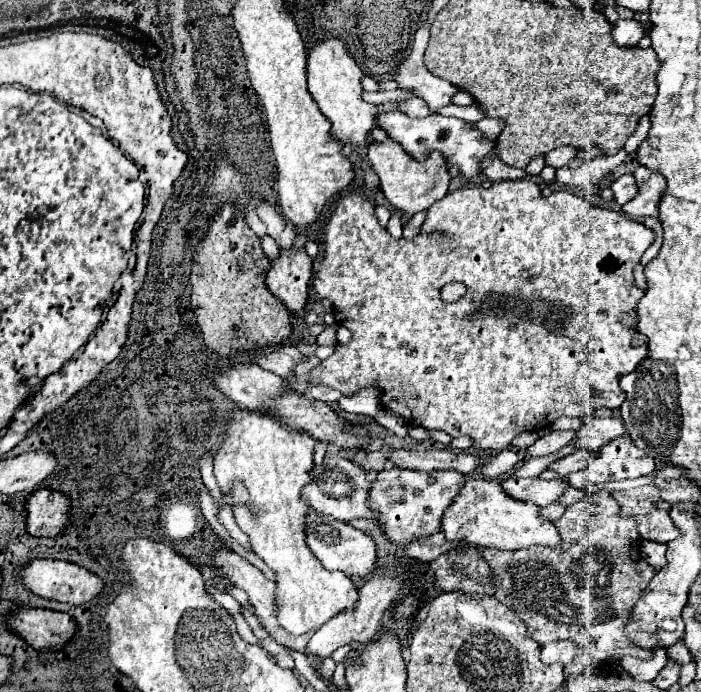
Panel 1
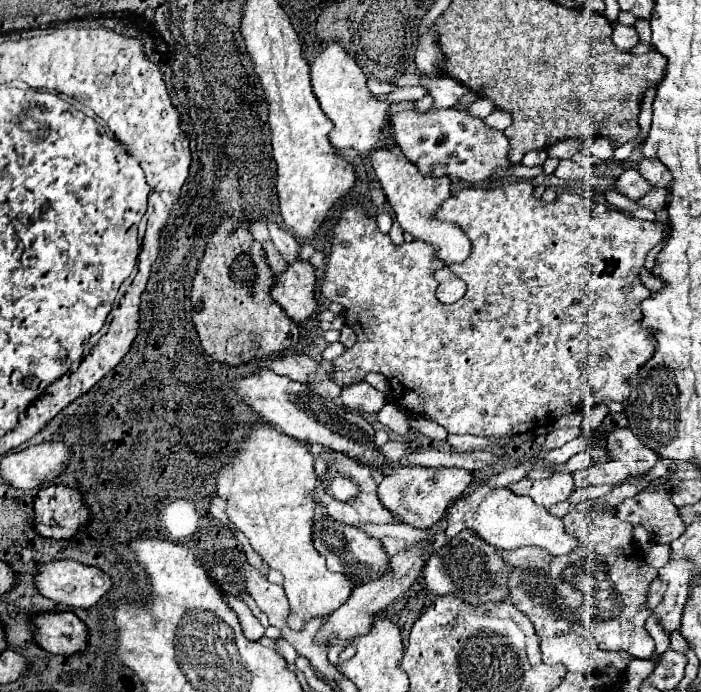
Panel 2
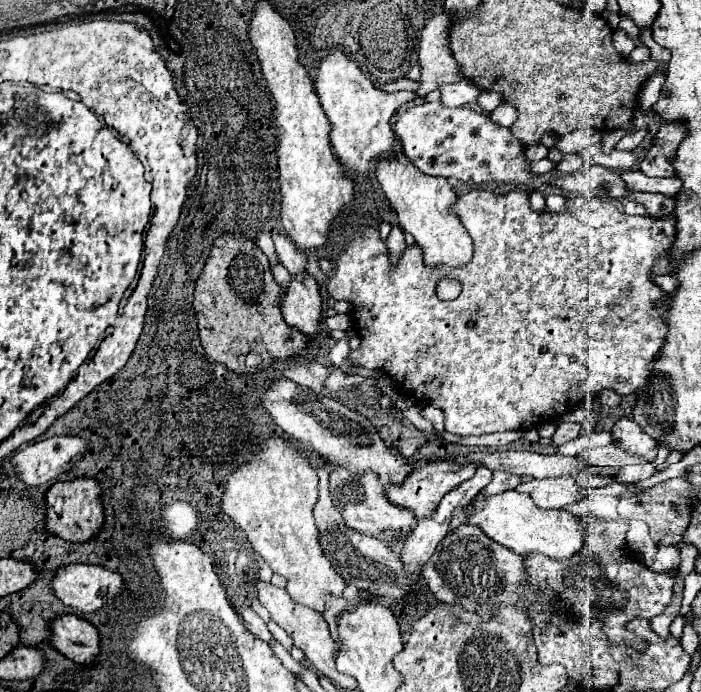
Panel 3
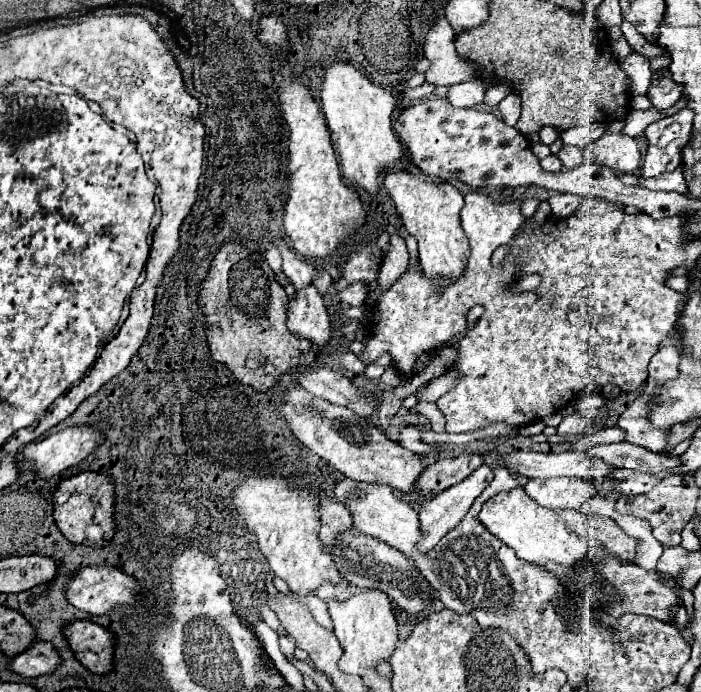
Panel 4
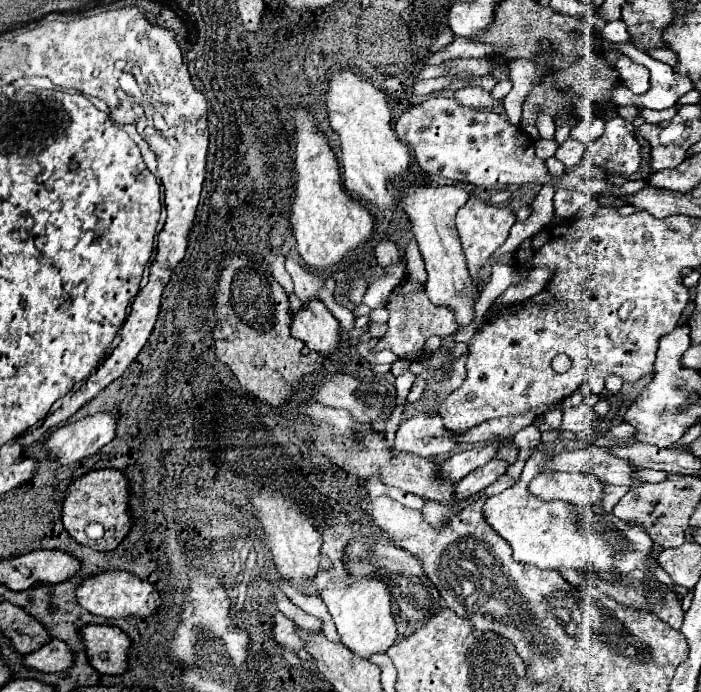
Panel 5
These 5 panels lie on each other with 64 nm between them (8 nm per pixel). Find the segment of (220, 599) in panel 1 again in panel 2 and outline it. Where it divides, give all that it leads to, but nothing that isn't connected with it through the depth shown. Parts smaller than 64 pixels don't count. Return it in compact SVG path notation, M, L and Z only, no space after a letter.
M224 594L224 598L226 598L230 610L238 616L238 620L240 620L240 624L242 624L242 630L244 630L246 638L250 638L250 640L262 638L262 636L264 636L264 628L262 628L262 624L252 616L250 608L248 608L240 598L236 598L236 596L226 596L226 594Z

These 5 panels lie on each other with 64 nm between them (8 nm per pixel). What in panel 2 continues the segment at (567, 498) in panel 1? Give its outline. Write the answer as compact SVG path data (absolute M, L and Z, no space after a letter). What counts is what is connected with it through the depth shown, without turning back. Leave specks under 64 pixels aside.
M603 485L595 487L587 487L587 488L575 488L568 501L573 503L580 503L589 499L598 498L605 496L613 490L613 486L611 485Z

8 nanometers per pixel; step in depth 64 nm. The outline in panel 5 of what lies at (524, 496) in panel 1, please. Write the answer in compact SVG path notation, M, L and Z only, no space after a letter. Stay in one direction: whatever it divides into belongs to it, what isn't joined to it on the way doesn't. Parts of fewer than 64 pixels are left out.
M538 474L530 486L530 494L544 500L562 500L574 506L592 506L600 504L604 496L604 484L594 476L580 476L580 474Z

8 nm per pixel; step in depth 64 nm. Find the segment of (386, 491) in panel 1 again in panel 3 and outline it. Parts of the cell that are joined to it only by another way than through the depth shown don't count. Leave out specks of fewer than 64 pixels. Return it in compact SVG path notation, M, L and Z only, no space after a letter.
M436 462L436 464L416 464L410 474L404 478L402 484L388 484L384 486L384 492L388 496L388 502L400 508L408 508L414 512L416 518L428 518L440 504L442 496L456 486L460 486L464 480L470 480L474 476L478 466L458 466L458 464L448 464L448 462Z

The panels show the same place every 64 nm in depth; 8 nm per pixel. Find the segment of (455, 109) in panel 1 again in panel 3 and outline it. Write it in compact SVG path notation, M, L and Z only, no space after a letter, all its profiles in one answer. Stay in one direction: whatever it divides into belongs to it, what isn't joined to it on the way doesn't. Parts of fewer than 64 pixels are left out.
M482 92L480 98L476 100L476 104L482 112L492 112L496 106L502 104L502 96L498 92Z

